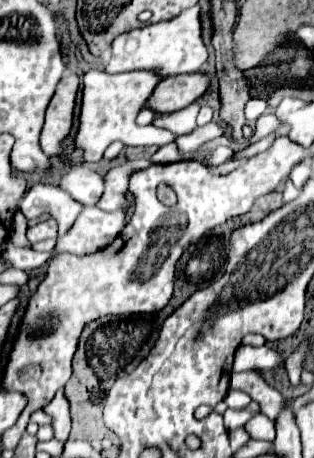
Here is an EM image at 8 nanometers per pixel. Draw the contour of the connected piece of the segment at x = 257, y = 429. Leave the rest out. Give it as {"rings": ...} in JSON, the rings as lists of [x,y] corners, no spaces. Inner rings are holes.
{"rings":[[[263,414],[253,416],[253,418],[245,424],[245,430],[247,430],[247,434],[249,434],[253,440],[269,440],[269,442],[275,440],[273,420],[269,420],[269,418],[263,416]]]}

